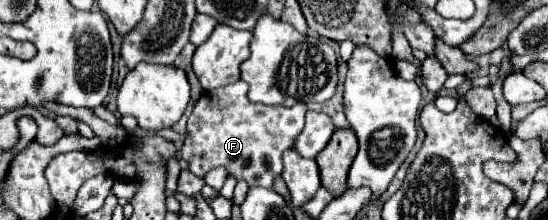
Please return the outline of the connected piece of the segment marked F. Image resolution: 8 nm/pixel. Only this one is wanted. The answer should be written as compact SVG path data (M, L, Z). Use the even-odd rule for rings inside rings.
M239 80L201 94L187 120L181 158L189 162L189 170L199 178L223 166L235 180L245 180L249 186L273 188L275 178L281 176L283 170L281 154L291 148L301 134L307 108L303 102L293 108L253 104L247 96L248 87Z

